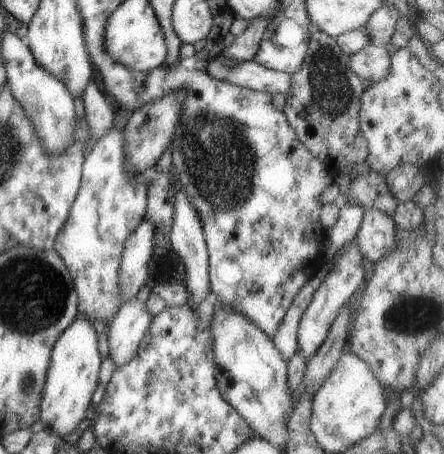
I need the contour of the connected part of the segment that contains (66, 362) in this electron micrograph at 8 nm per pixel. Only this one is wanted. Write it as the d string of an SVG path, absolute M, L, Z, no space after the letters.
M75 318L52 343L38 413L38 419L44 423L45 431L61 438L79 425L85 417L85 409L87 409L91 395L98 384L101 361L92 321Z

